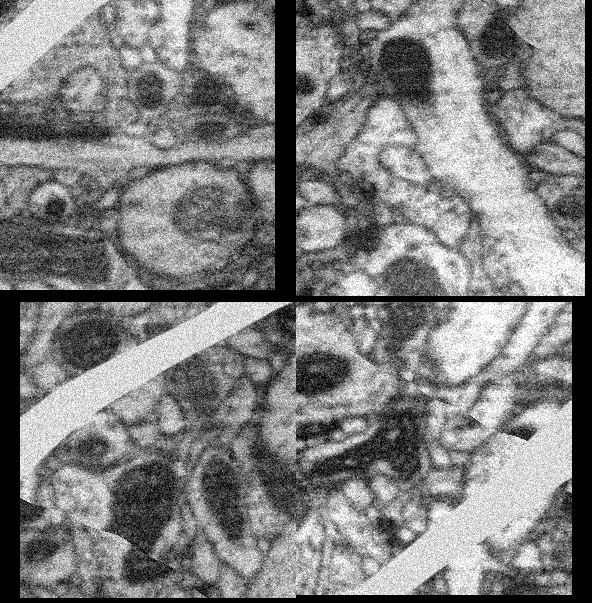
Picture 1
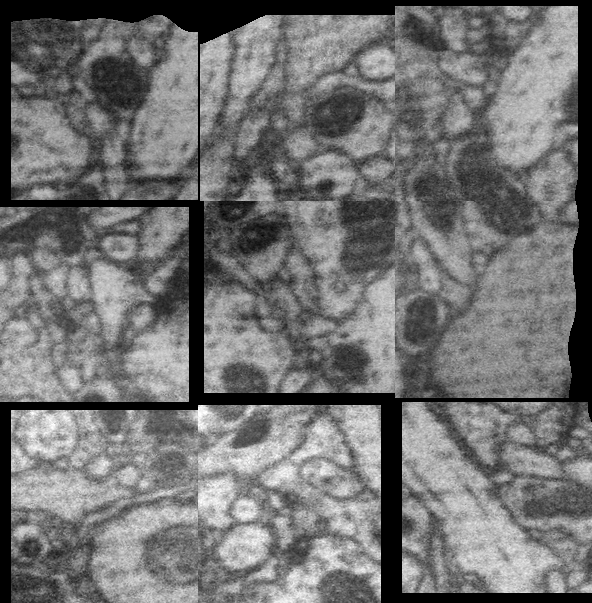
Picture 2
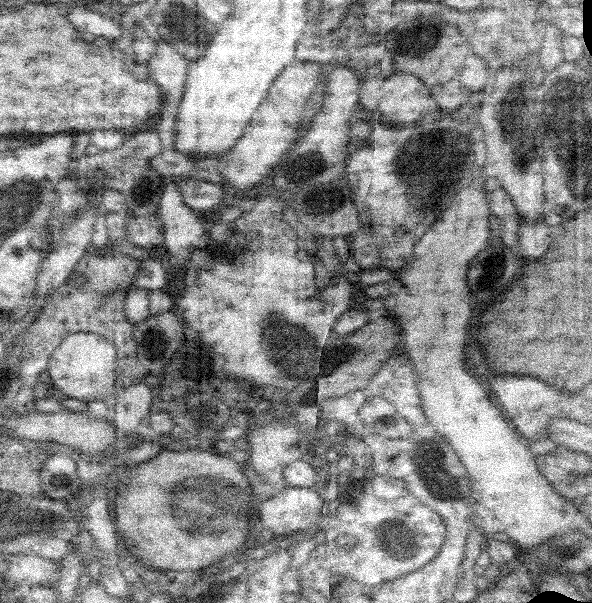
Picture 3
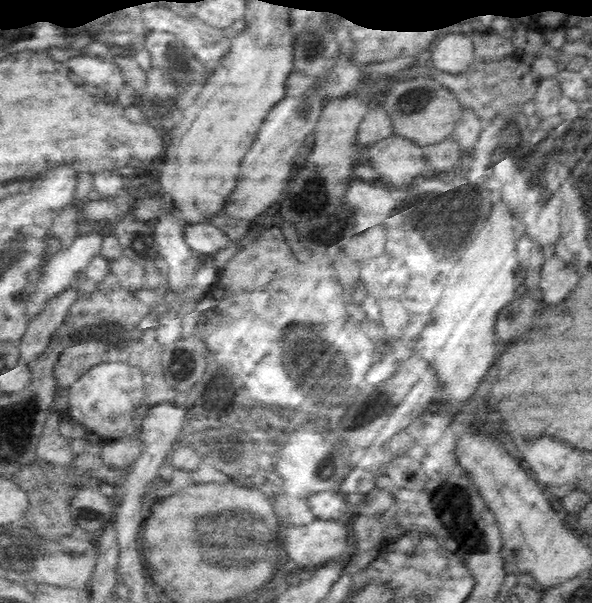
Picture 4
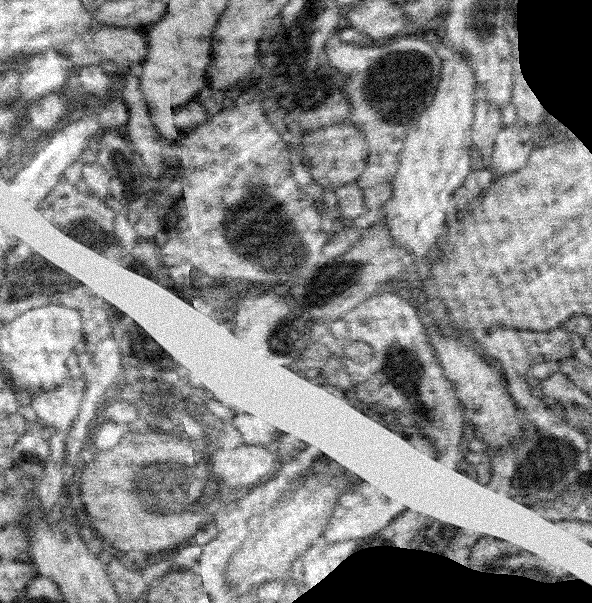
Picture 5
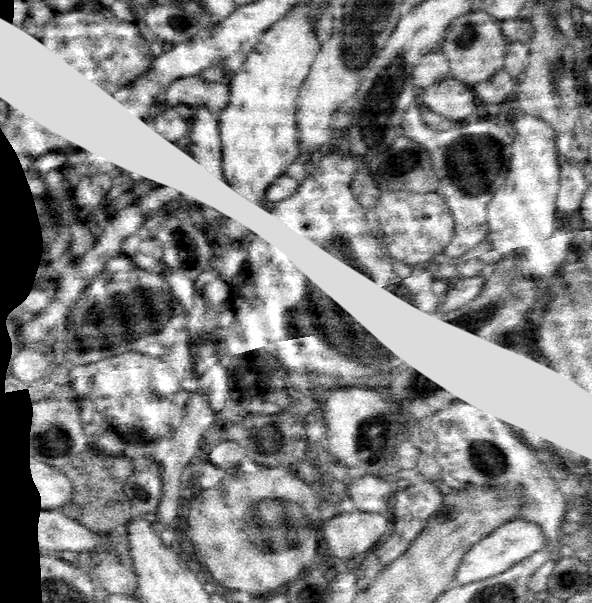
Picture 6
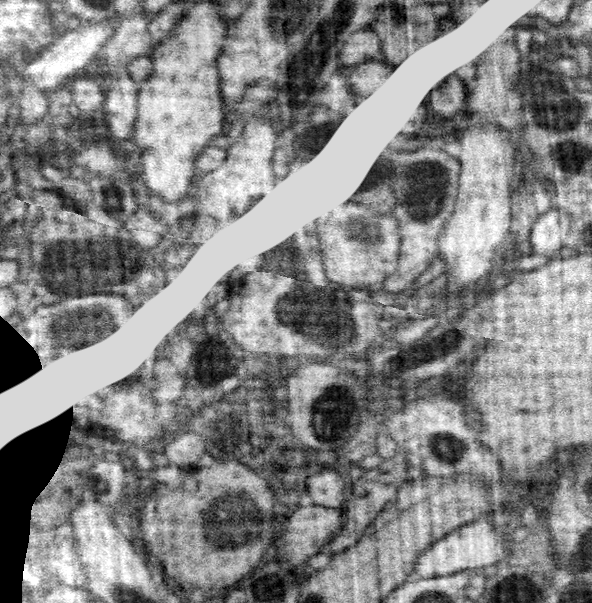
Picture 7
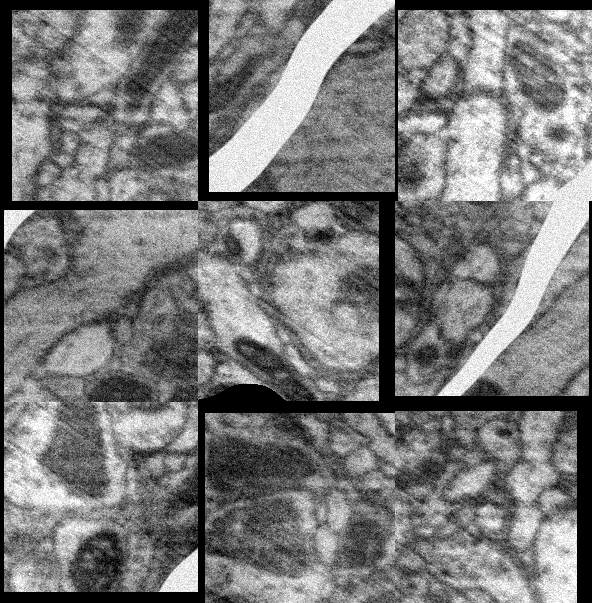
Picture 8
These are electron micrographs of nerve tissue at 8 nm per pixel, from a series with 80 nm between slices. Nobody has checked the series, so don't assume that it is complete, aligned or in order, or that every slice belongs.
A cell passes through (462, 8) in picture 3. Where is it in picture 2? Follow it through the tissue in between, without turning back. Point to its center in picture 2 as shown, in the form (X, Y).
(380, 63)

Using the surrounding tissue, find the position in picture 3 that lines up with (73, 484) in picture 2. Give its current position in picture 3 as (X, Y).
(107, 423)

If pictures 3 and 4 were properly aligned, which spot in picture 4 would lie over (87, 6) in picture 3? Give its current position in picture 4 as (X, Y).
(80, 50)

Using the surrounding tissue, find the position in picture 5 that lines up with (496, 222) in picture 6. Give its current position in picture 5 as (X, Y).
(414, 152)

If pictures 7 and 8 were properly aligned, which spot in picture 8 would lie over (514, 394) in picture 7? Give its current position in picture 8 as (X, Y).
(316, 180)

